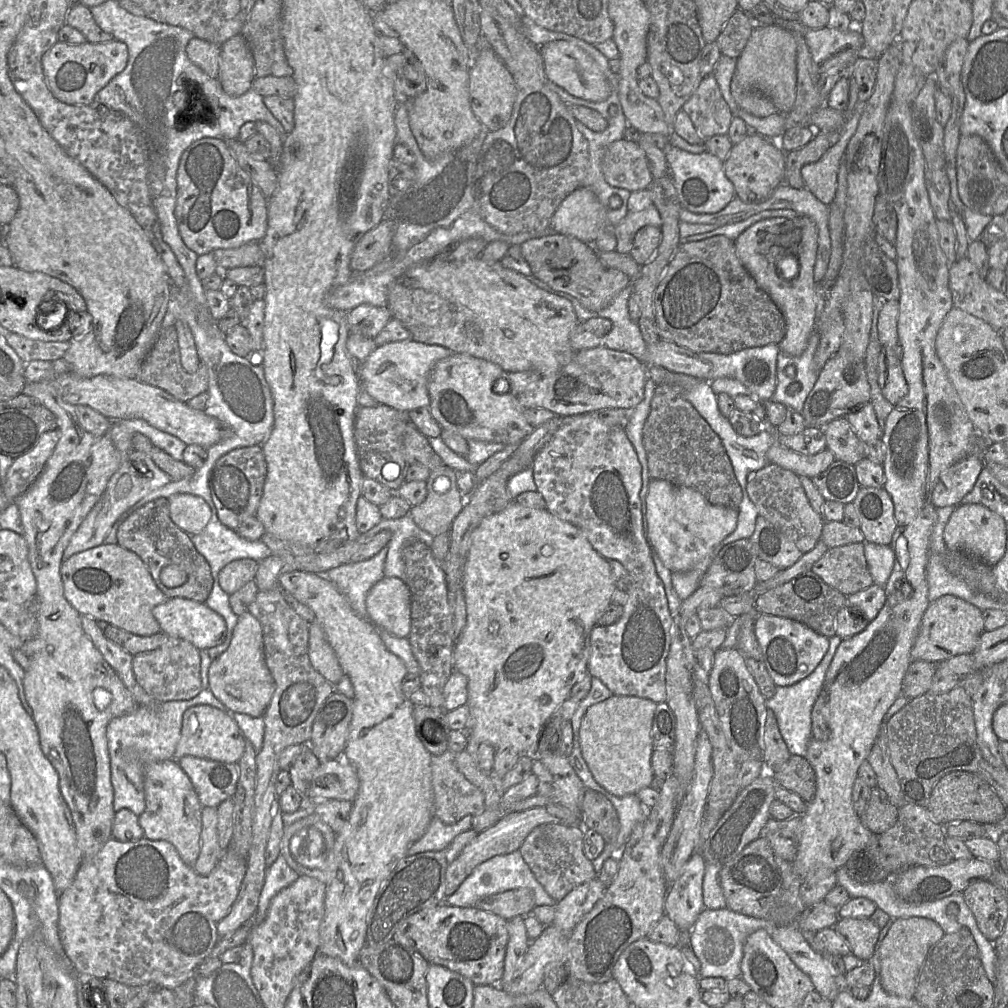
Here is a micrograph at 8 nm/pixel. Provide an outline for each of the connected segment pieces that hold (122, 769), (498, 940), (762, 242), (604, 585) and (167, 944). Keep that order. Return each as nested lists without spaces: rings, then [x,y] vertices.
[[[200,650],[201,682],[203,689],[190,700],[155,702],[150,706],[138,706],[132,712],[115,717],[107,725],[106,738],[110,758],[110,778],[113,787],[113,809],[115,812],[128,809],[137,816],[145,810],[144,776],[146,767],[152,763],[171,760],[180,739],[184,712],[197,705],[210,705],[227,711],[209,689],[208,671],[213,659],[207,650]]]
[[[445,904],[422,909],[408,916],[396,928],[392,940],[420,953],[429,964],[441,965],[468,978],[474,985],[497,985],[504,973],[504,960],[508,943],[506,919],[491,912],[472,907]]]
[[[775,217],[754,223],[734,241],[736,254],[775,305],[782,312],[787,326],[780,351],[792,356],[801,355],[812,333],[817,330],[814,265],[818,248],[818,230],[808,217]]]
[[[513,501],[504,510],[485,517],[471,536],[471,545],[464,567],[464,597],[467,620],[458,638],[453,652],[453,668],[468,680],[468,698],[466,705],[470,711],[468,736],[490,744],[495,751],[510,750],[518,754],[531,754],[535,749],[543,728],[551,715],[570,696],[575,683],[587,675],[587,664],[591,654],[590,635],[597,620],[610,605],[616,586],[608,561],[591,546],[585,535],[572,524],[565,522],[548,510],[539,510]]]
[[[143,836],[137,841],[120,842],[111,837],[94,856],[83,857],[73,882],[60,893],[58,900],[58,935],[74,971],[77,974],[90,974],[99,979],[109,978],[131,986],[156,983],[159,987],[175,989],[185,982],[193,970],[210,955],[218,941],[217,925],[228,914],[238,896],[246,866],[247,859],[229,846],[212,872],[203,876],[196,873],[192,867],[187,866],[174,846],[167,841],[150,840]]]

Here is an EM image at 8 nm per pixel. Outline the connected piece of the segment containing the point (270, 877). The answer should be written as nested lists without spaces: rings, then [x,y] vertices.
[[[282,854],[267,867],[258,907],[251,917],[252,926],[260,924],[265,919],[271,899],[298,877],[299,874],[288,865]]]

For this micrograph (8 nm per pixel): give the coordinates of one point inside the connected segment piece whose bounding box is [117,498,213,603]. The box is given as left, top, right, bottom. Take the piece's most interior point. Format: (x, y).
(149, 532)

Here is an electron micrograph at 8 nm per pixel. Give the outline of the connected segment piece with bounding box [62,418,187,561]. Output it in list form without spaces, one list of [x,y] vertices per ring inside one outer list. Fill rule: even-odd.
[[[140,418],[118,419],[111,421],[108,437],[119,452],[119,468],[109,479],[106,489],[99,501],[90,510],[71,537],[64,550],[62,557],[63,561],[66,561],[77,553],[104,544],[107,534],[124,513],[126,513],[146,495],[162,488],[172,480],[168,474],[155,464],[151,457],[134,447],[132,439],[137,433],[141,433],[146,436],[153,445],[162,449],[175,460],[182,460],[183,451],[187,445],[176,436],[163,432]]]

